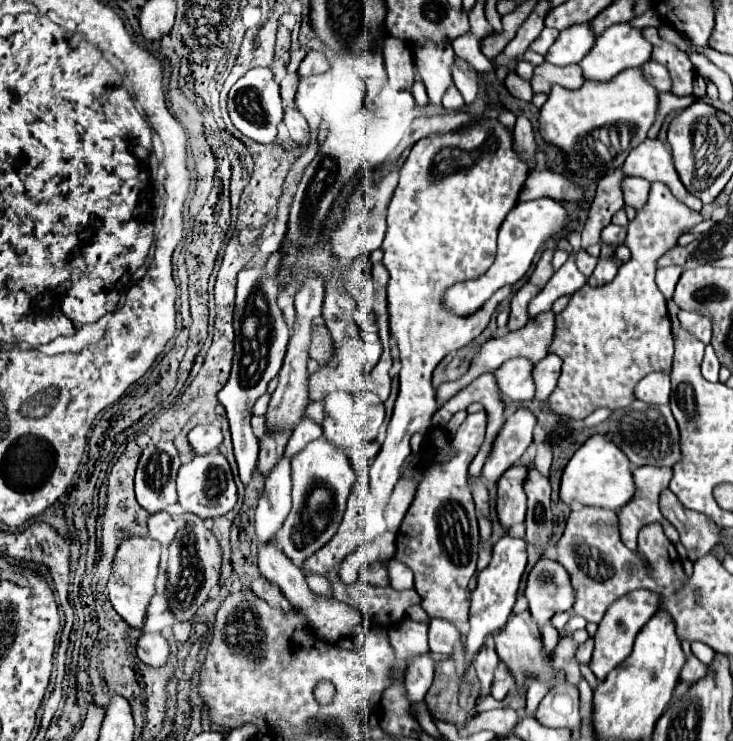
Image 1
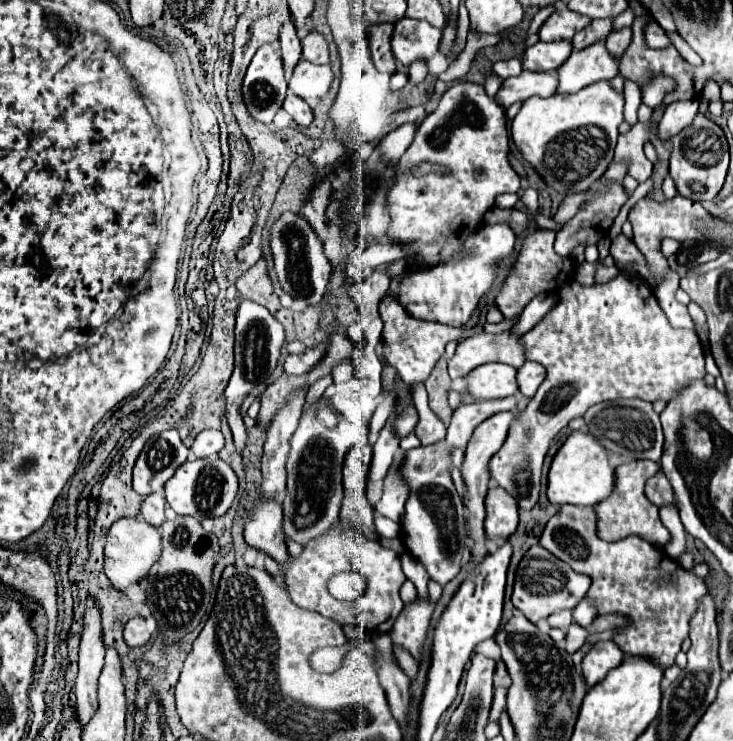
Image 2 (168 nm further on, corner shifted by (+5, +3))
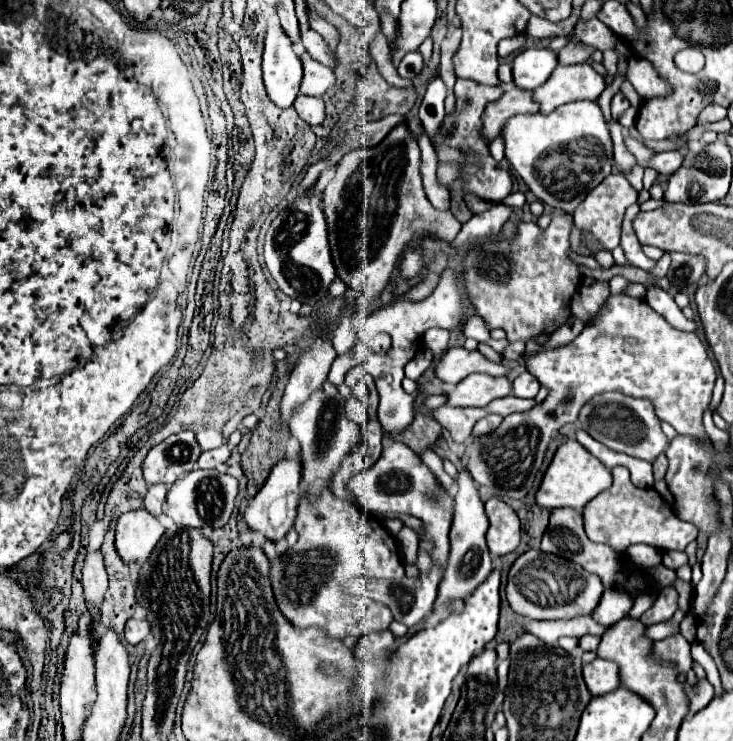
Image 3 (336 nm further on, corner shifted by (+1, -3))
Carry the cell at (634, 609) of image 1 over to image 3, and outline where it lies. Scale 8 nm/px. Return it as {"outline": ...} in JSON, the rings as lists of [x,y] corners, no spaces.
{"outline":[[[595,658],[591,664],[583,666],[583,678],[593,696],[601,696],[613,692],[619,682],[619,668],[611,660]]]}

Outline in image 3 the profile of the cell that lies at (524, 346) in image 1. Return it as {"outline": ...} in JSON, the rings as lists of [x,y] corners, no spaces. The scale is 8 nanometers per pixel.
{"outline":[[[449,348],[435,368],[437,378],[441,378],[447,384],[459,384],[459,380],[463,380],[473,372],[507,376],[511,368],[505,362],[493,362],[485,358],[479,350],[465,350],[465,348]]]}

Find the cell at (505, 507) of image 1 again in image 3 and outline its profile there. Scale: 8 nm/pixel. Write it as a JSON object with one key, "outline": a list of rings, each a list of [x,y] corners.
{"outline":[[[489,498],[485,502],[485,512],[489,516],[487,546],[491,554],[505,556],[519,546],[521,524],[515,510],[501,498]]]}

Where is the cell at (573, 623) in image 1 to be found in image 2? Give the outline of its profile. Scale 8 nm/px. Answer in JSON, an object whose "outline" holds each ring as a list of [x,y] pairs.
{"outline":[[[583,598],[579,606],[573,610],[573,618],[579,626],[591,626],[593,620],[597,618],[597,606],[589,598]]]}

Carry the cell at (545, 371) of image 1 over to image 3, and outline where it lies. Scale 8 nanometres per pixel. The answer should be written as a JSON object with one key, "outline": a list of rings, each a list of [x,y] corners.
{"outline":[[[523,372],[513,380],[513,396],[517,396],[517,398],[535,398],[539,388],[541,386],[539,386],[537,378],[531,376],[529,372]]]}

